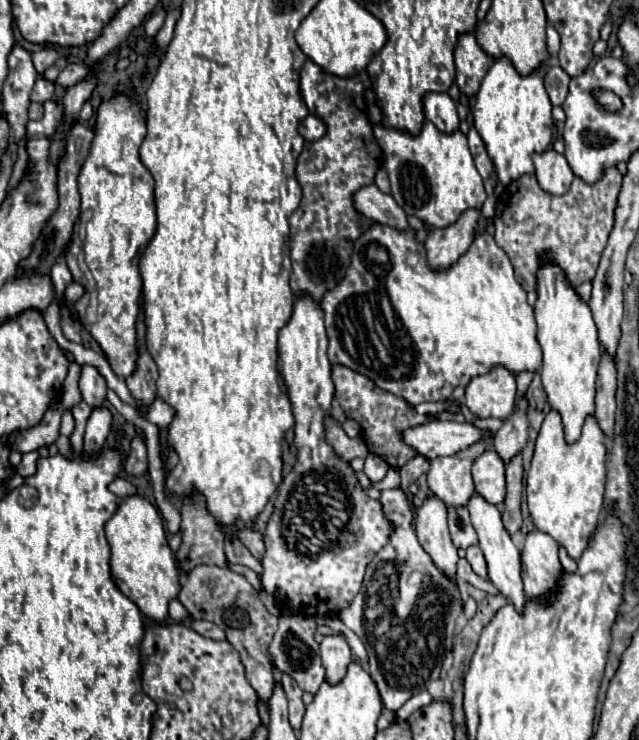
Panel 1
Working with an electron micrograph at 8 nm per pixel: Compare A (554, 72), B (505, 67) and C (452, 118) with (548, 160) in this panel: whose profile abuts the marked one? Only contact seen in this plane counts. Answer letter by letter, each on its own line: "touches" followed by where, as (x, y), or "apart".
A: apart
B: touches (533, 159)
C: apart

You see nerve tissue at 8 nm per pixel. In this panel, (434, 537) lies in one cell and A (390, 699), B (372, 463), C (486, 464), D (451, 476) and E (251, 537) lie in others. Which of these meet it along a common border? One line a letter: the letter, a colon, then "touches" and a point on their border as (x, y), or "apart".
A: touches (431, 558)
B: apart
C: apart
D: touches (440, 500)
E: apart

